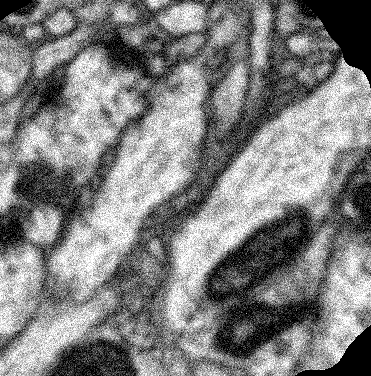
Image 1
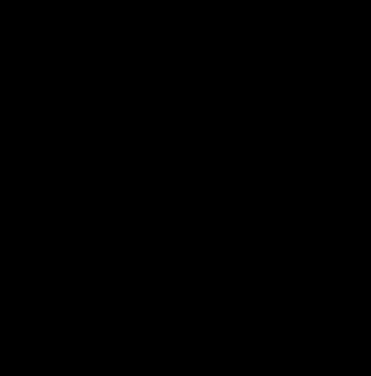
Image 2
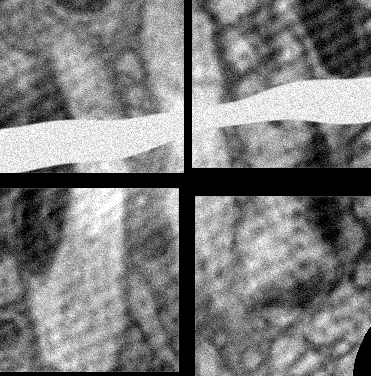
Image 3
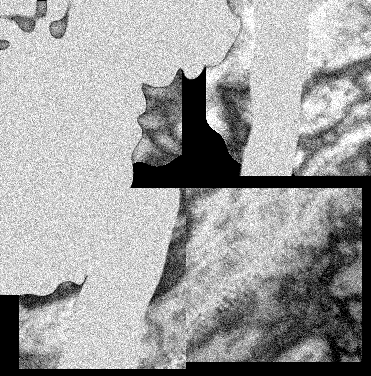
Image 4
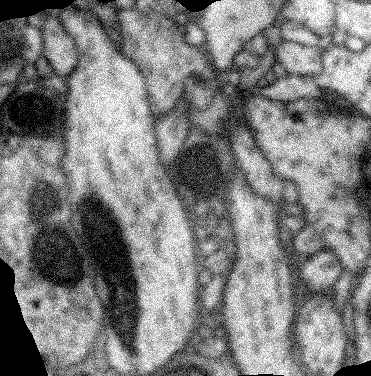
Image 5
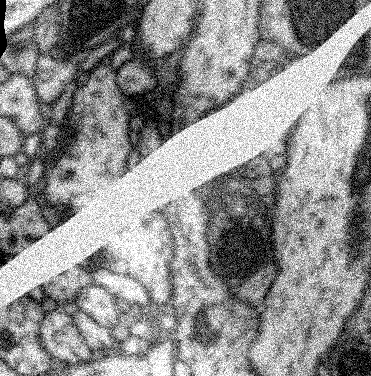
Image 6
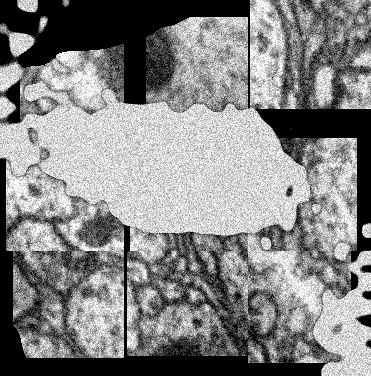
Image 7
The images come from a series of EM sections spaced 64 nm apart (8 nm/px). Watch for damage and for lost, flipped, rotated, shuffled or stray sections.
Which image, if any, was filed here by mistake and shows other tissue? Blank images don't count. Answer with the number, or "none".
7

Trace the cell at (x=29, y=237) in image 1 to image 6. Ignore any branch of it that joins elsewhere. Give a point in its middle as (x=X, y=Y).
(x=136, y=77)

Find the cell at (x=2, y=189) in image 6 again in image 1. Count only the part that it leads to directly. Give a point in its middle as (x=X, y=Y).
(x=61, y=24)

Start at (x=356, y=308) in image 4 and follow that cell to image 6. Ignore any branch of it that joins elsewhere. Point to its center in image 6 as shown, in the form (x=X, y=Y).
(x=143, y=329)

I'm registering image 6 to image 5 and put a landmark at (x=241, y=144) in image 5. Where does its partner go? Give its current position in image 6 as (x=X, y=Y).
(x=190, y=259)

